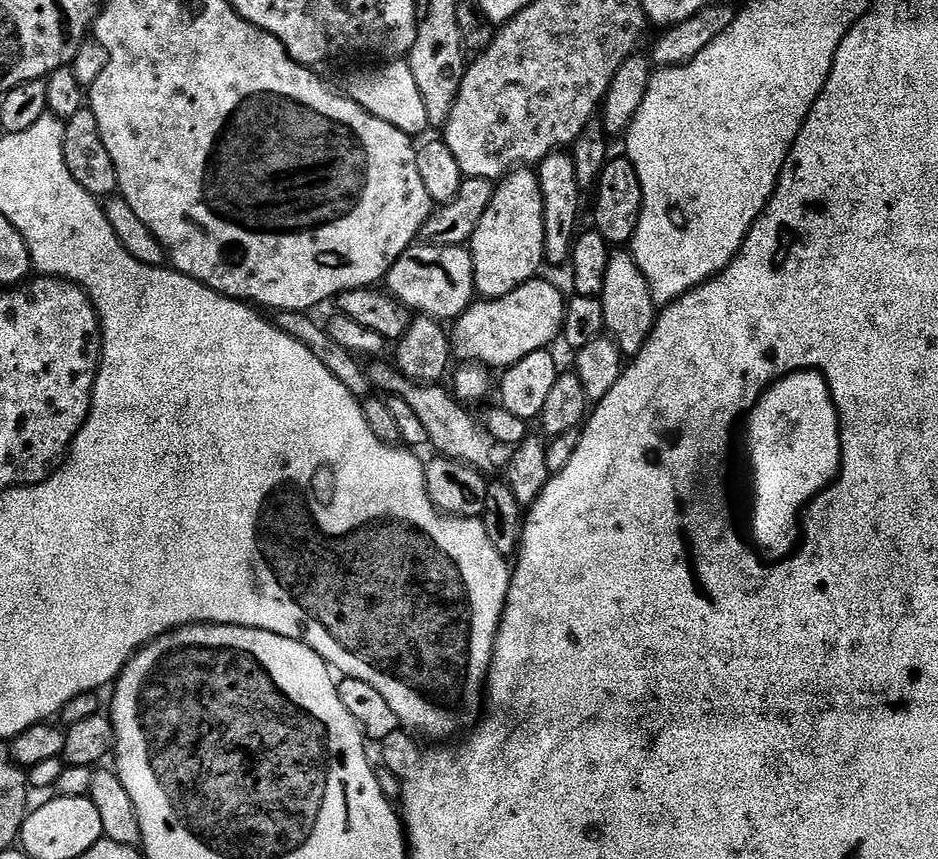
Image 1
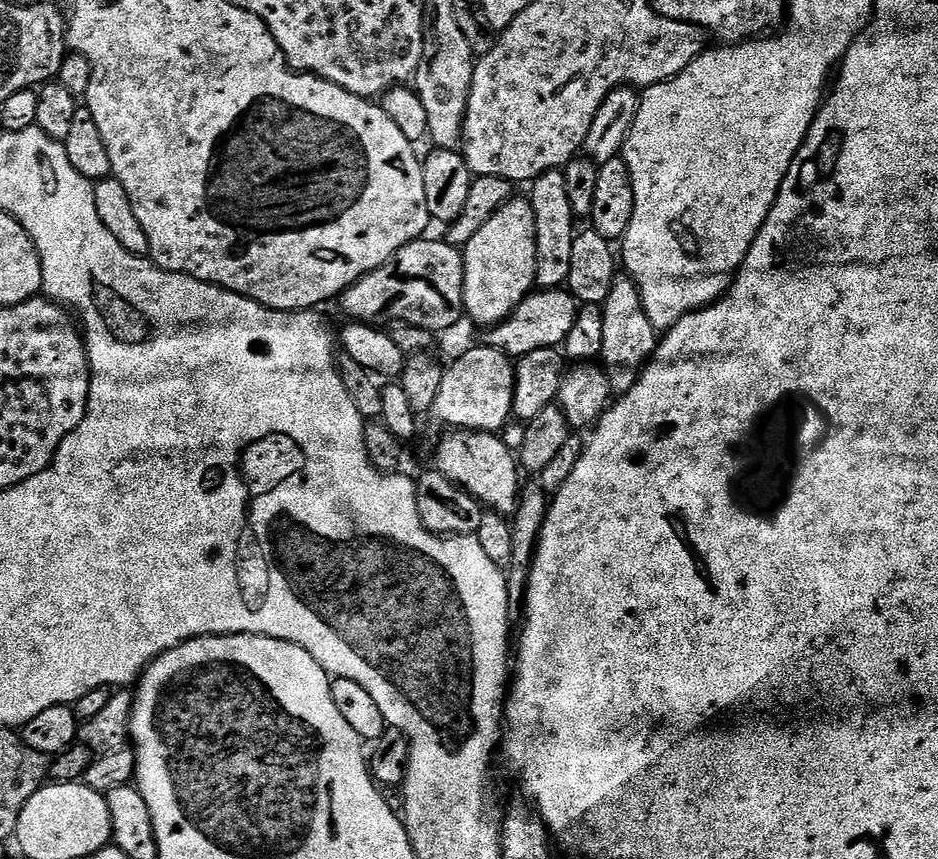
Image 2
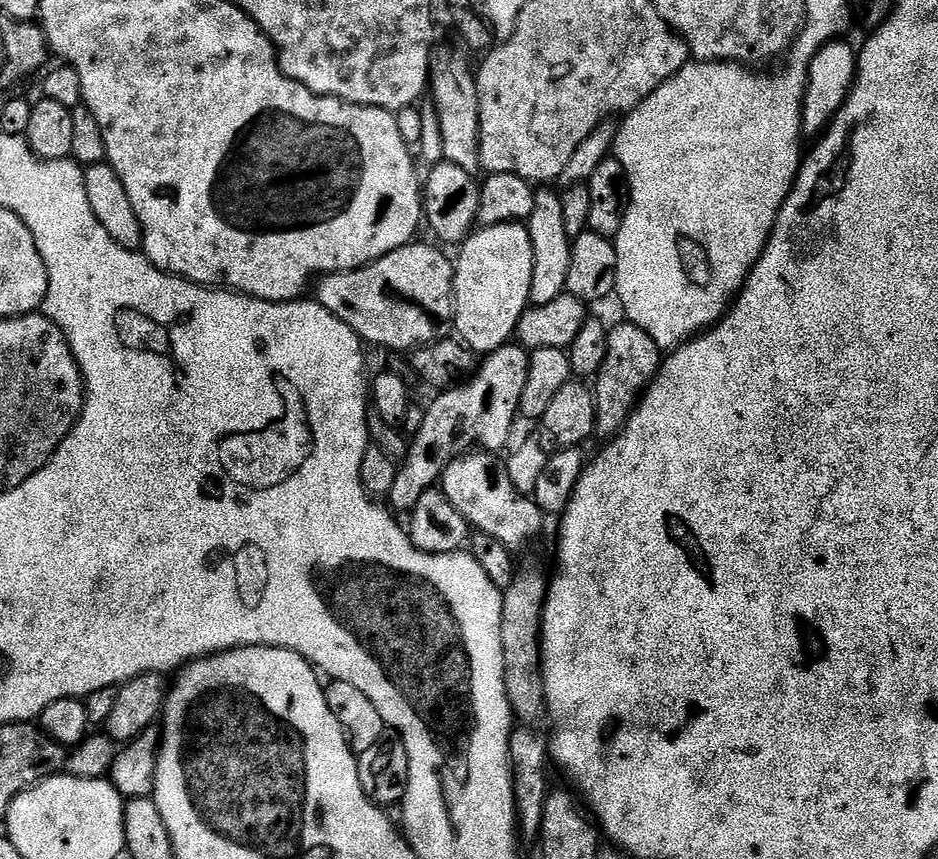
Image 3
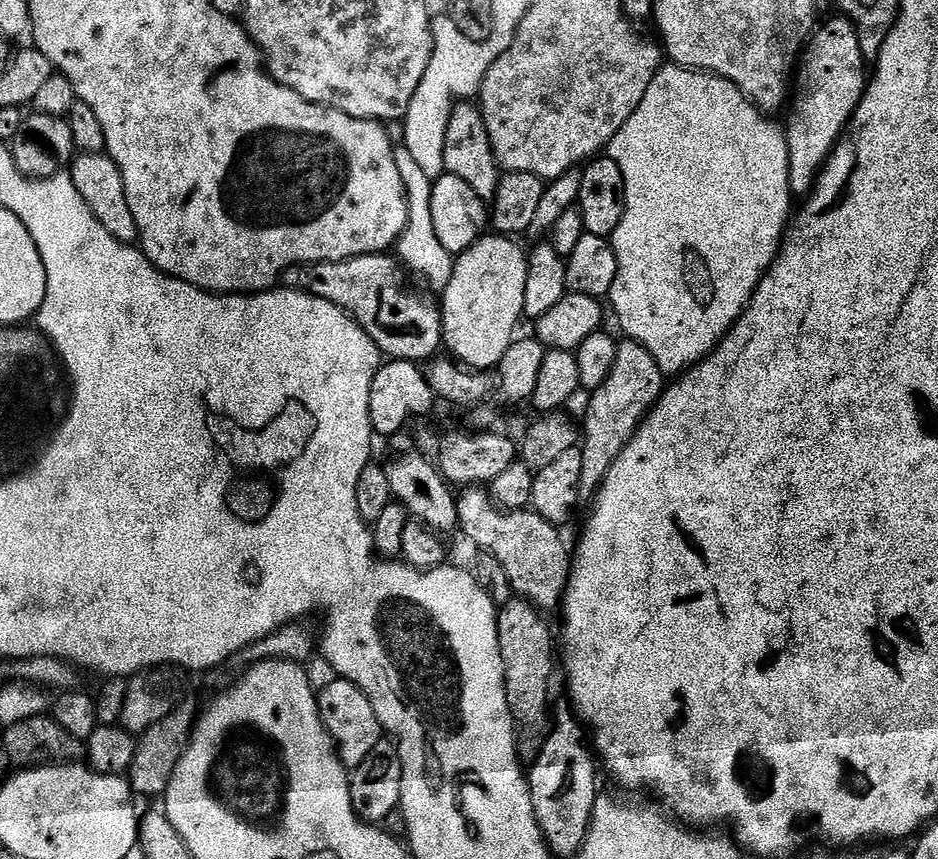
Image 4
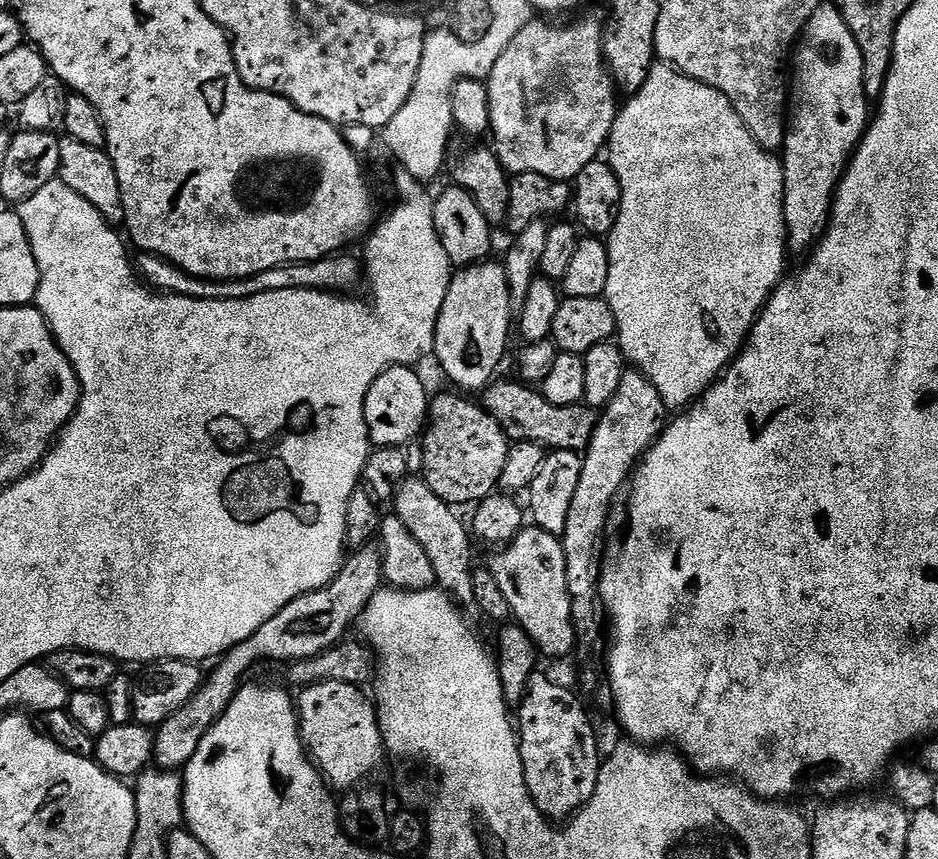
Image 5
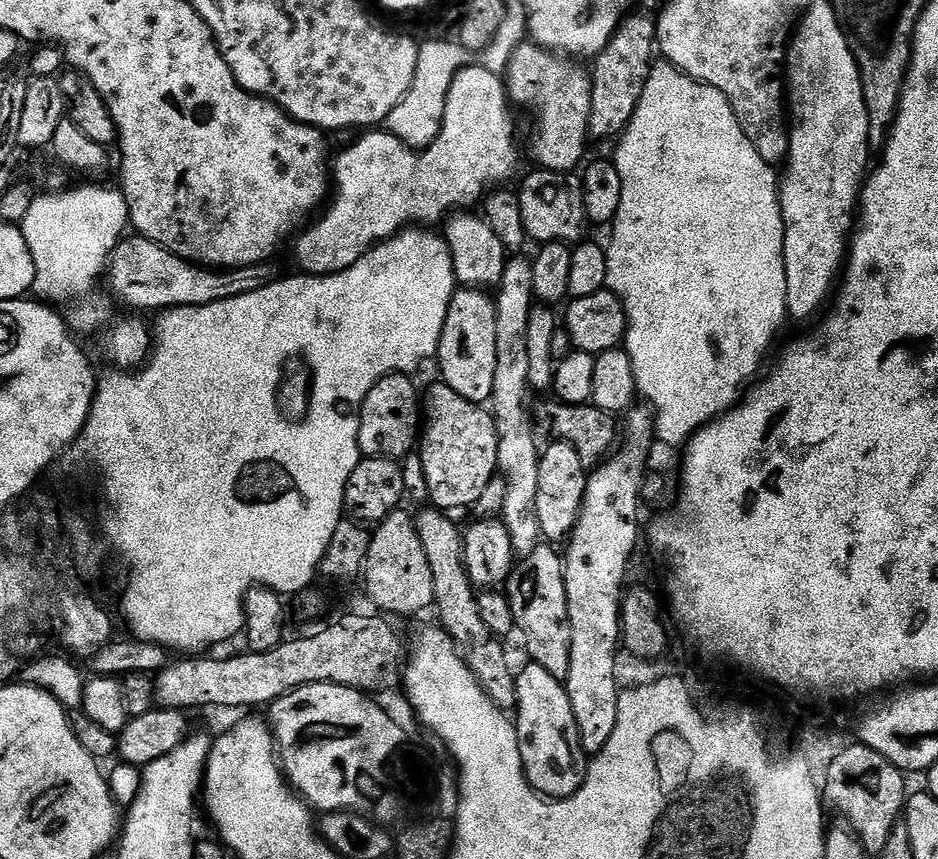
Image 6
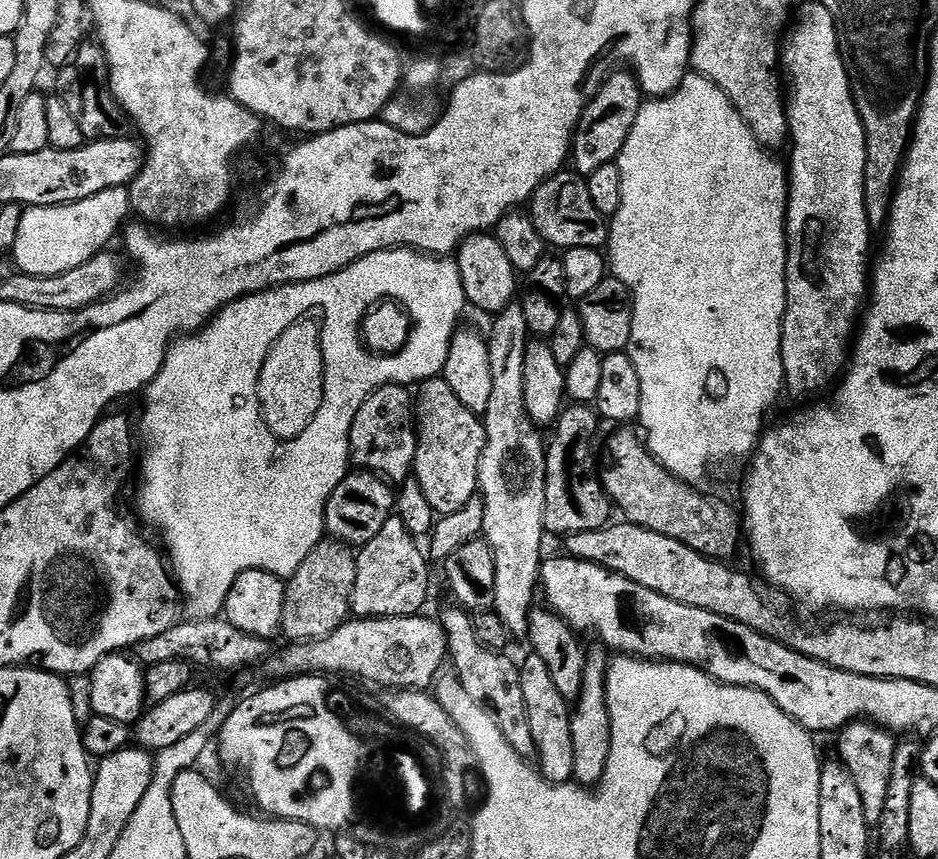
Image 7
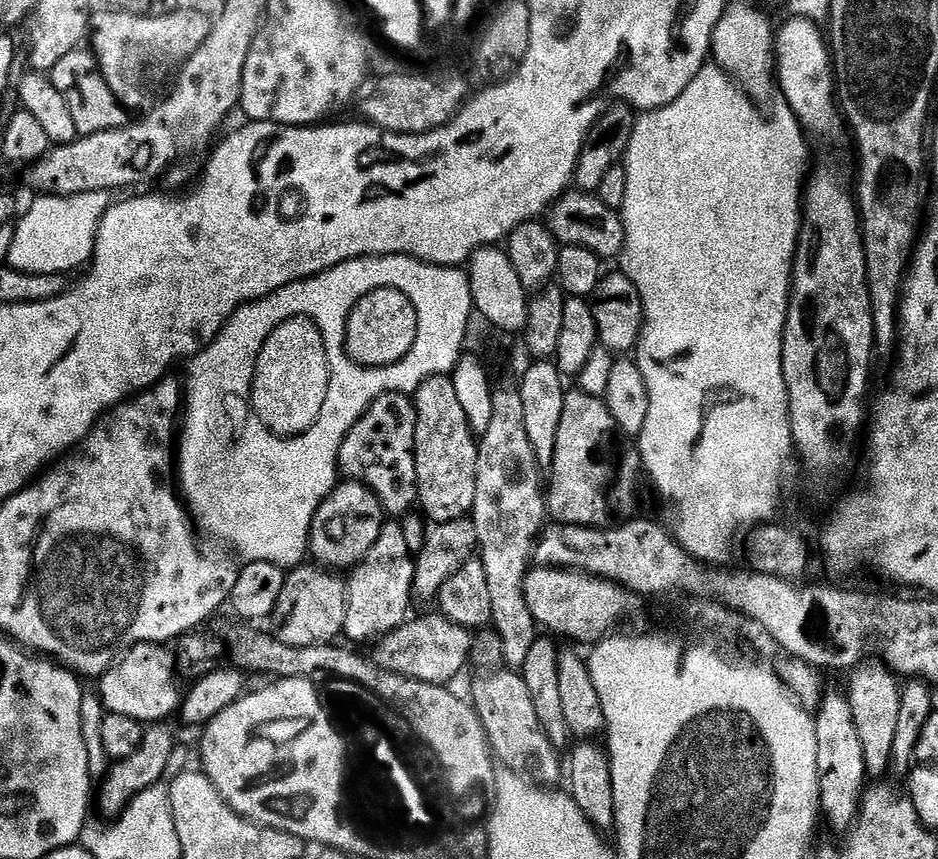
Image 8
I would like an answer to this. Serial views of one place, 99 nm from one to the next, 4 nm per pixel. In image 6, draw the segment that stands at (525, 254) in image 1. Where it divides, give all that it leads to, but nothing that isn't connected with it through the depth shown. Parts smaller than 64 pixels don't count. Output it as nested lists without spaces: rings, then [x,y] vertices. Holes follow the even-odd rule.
[[[461,287],[452,295],[440,339],[440,376],[445,384],[472,403],[487,405],[494,390],[494,369],[498,367],[498,322],[496,302],[487,291]]]

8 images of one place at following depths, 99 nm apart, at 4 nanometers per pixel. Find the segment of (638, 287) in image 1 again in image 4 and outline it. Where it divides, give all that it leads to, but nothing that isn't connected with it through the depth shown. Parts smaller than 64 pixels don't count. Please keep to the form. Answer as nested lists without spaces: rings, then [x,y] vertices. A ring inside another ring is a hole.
[[[621,339],[610,378],[606,378],[604,385],[587,397],[588,409],[584,412],[582,443],[579,445],[582,450],[581,497],[591,497],[600,489],[610,466],[614,466],[618,454],[622,454],[648,412],[659,402],[665,387],[666,373],[658,366],[658,362],[654,362],[654,354],[650,354],[650,350],[638,342]]]

